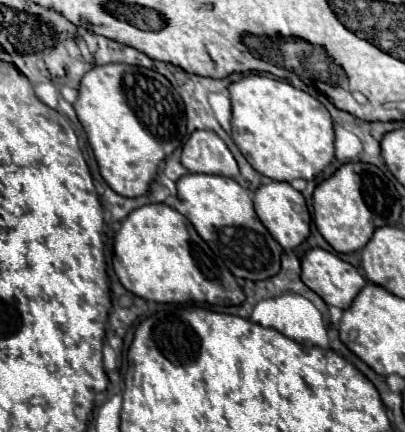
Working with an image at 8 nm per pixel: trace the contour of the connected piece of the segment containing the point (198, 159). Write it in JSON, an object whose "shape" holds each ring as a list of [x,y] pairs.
{"shape":[[[194,131],[182,149],[182,165],[190,173],[238,177],[238,163],[214,131]]]}

